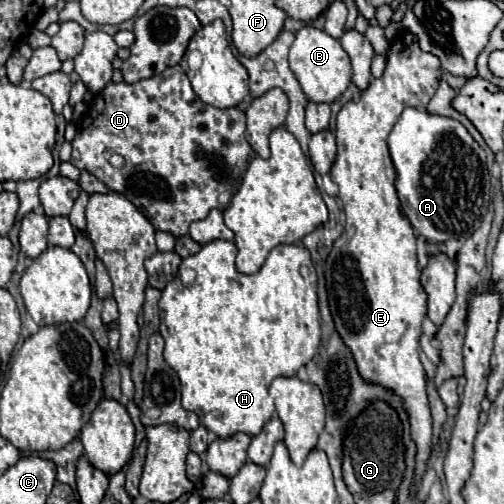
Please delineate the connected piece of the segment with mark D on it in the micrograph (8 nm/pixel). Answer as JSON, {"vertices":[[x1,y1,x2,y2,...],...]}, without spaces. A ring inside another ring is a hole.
{"vertices":[[172,66,172,68,166,68,162,74,156,74,152,78,146,78,146,80,140,80,136,84,126,84,126,82,120,82,120,84,108,84,100,94,96,94,96,98,92,100,92,104,88,106,88,112,84,114,84,118,78,122,78,132,76,132,76,138,72,140,72,164,80,170,88,170,90,174,94,174,100,182,104,182,110,190,114,192,120,192,124,194,134,206,142,208,140,212,152,222,152,226,156,230,162,230,162,232,170,232,174,234,176,238,178,236,184,236,188,234,188,226,194,222,194,220,202,220,208,216,208,212,212,208,224,208,224,204,230,202,234,190,238,190,240,186,240,180,248,168,248,162,254,154,254,150,250,148,246,136,244,136,244,130,246,130,246,118,244,118,244,112,238,110,238,108,228,108,228,110,220,110,220,108,214,108,214,106,208,106,204,104,196,92,192,90,192,84,188,80,188,76,184,74,184,70,180,66],[112,154,120,154,124,156,124,166,122,168,114,168,110,164,110,156]]}

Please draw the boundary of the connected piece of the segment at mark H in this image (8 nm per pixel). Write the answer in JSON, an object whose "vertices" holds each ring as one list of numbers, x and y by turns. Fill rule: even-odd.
{"vertices":[[212,240,208,244,204,244,200,248,198,254,184,258,178,269,180,272,181,282,172,280,164,290,162,290,162,298,158,302,158,310,160,310,160,334,166,342,164,348,164,358,166,362,176,370,180,384,182,384,182,406,190,412,196,412,200,422,212,430,218,438,228,438,236,432,246,432,250,436,260,434,262,426,272,418,274,414,274,400,268,394,270,382,276,376,294,376,298,372,300,366,308,364,312,360,312,356,318,350,320,344,320,312,318,312,318,294,316,294,316,270,312,264,311,255,304,246,298,244,280,244,276,248,272,248,272,252,268,254,264,266,256,272,256,274,242,274,236,270,234,264,234,256,236,256,236,246,234,242,226,242,226,240]]}

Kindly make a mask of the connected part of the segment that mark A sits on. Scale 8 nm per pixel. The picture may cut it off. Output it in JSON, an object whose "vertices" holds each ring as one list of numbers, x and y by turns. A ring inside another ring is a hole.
{"vertices":[[406,108,388,136,388,148,396,168,402,210,426,242,440,244,454,238,462,242,480,228,482,216,490,206,486,154,460,122]]}

